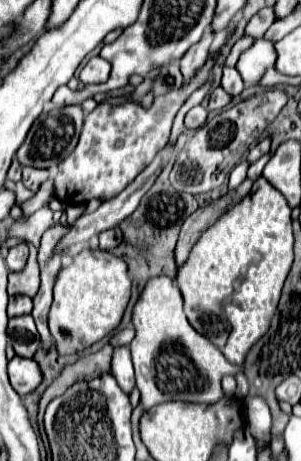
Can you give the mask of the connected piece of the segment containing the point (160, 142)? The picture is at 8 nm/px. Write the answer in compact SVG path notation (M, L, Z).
M214 49L210 53L210 59L196 71L196 77L192 77L192 81L184 83L178 89L170 89L160 97L154 97L150 107L142 107L142 103L138 101L124 101L116 105L100 103L92 113L88 113L76 149L58 165L58 173L54 177L56 199L64 205L82 205L92 199L106 201L118 195L124 185L132 183L134 177L146 165L150 165L154 155L168 143L176 113L186 103L186 99L206 83L218 53L220 49Z

